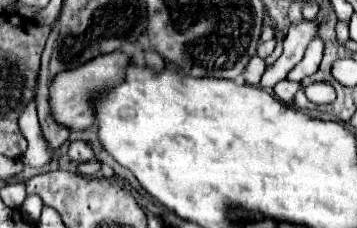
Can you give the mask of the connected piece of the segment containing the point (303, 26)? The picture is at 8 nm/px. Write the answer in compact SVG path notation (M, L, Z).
M300 20L294 22L288 30L288 36L284 40L284 52L282 56L268 66L268 70L262 76L260 86L262 88L274 88L280 80L284 80L288 76L288 72L302 60L308 44L314 40L318 30L316 20Z

